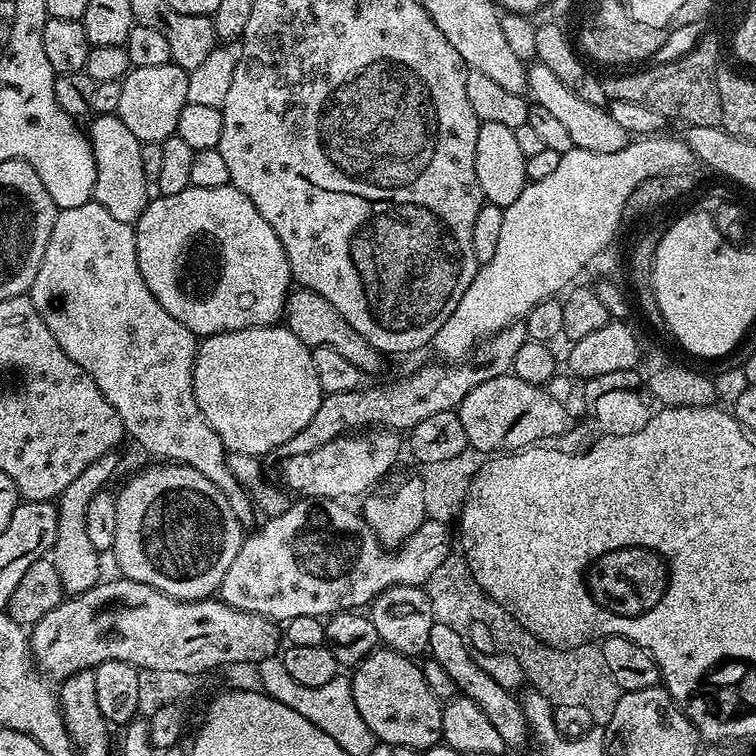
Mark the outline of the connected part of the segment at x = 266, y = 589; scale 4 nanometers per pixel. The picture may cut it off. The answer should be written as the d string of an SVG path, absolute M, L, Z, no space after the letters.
M300 498L295 501L297 504L289 503L283 512L277 512L267 517L268 521L257 530L256 533L245 535L244 544L238 550L238 555L234 558L234 562L230 562L230 570L226 570L226 578L222 578L218 589L219 599L225 604L236 608L238 611L253 612L256 615L265 616L268 620L275 622L287 622L294 618L302 618L303 616L319 616L327 618L333 616L335 612L351 612L353 610L364 610L371 605L376 596L380 592L385 592L388 588L393 588L395 584L405 584L406 586L421 587L426 582L426 578L432 573L432 568L440 563L444 558L444 552L447 552L447 537L445 535L446 529L449 527L447 523L442 521L434 521L424 519L422 526L418 526L418 530L414 530L414 534L410 534L410 538L406 538L406 542L401 544L399 548L395 549L391 554L384 554L388 556L380 556L382 553L382 545L376 539L372 528L365 522L363 515L359 511L351 512L350 509L344 508L343 503L340 502L316 502L313 503L311 499Z

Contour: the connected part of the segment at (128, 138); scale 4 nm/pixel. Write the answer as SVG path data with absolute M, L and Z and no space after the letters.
M113 114L111 116L96 116L93 124L86 128L88 143L92 145L92 153L94 154L94 162L96 163L96 194L95 203L106 206L106 210L110 210L110 214L114 214L114 218L118 218L118 222L126 222L135 225L136 219L142 214L142 210L146 210L150 199L150 181L146 178L146 174L142 170L142 143L138 138L134 138L134 134L130 134L126 122L122 122L119 116Z

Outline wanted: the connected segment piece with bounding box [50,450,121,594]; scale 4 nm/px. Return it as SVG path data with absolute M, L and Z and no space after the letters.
M113 450L102 454L102 458L86 466L66 490L55 501L56 513L58 514L58 534L54 538L54 546L50 553L50 559L54 570L58 570L58 578L62 580L65 593L79 594L94 587L102 580L100 575L101 553L94 550L90 543L90 537L86 531L86 506L90 506L90 498L94 498L96 492L103 492L109 487L112 475L120 468L119 451Z

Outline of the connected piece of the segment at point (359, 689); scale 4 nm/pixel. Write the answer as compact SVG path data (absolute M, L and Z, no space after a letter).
M381 646L371 652L361 664L355 665L353 672L356 673L351 673L350 679L358 714L362 714L366 726L370 726L381 745L427 750L441 743L444 734L442 702L437 696L430 694L424 669L413 657Z

